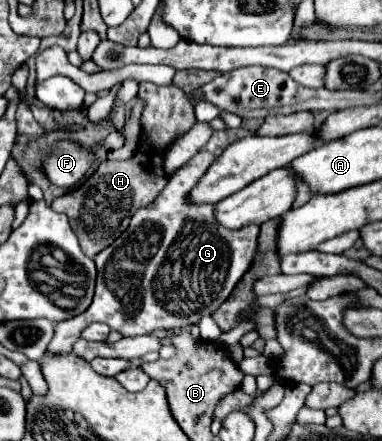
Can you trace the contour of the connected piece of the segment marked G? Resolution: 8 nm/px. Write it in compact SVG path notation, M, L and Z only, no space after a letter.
M209 151L195 153L181 169L169 175L169 181L161 195L149 205L139 209L127 227L127 231L117 237L107 249L95 255L97 265L97 287L91 307L67 321L55 323L55 335L47 347L49 355L67 355L73 347L73 341L79 339L81 331L89 323L107 323L111 329L121 331L125 337L147 335L155 329L181 329L197 323L203 315L211 315L235 289L241 275L249 271L255 253L257 253L257 235L259 227L241 227L237 231L229 231L221 227L213 215L213 203L191 203L189 193L199 183L201 175L217 161L217 157Z

